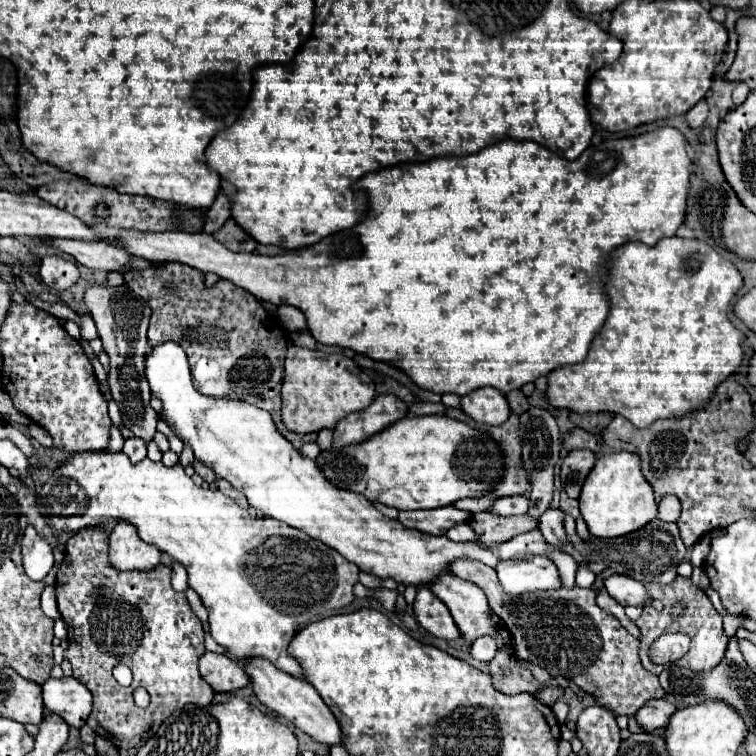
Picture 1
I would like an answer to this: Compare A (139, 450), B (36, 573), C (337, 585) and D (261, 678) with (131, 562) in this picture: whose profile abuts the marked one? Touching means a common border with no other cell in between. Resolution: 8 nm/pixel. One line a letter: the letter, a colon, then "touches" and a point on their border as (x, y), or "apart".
A: apart
B: apart
C: touches (140, 537)
D: apart

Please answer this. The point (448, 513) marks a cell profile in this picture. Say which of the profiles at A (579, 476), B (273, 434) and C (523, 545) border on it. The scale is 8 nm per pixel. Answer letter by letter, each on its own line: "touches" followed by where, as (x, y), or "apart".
A: apart
B: touches (419, 529)
C: apart

